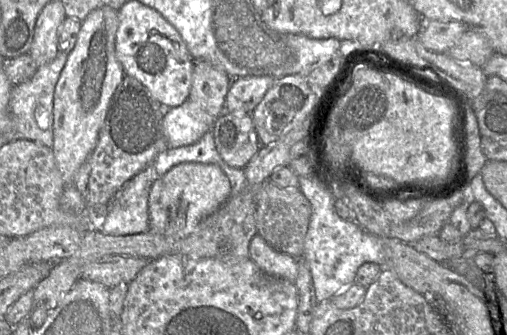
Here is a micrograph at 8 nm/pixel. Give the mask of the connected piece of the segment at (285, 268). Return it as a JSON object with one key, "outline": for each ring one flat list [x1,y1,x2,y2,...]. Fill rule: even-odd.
{"outline":[[258,233,251,239,249,257,268,274,291,282,295,282,297,278,297,258,275,250]]}

